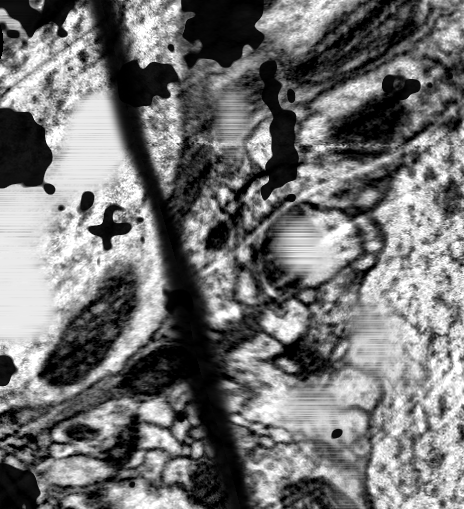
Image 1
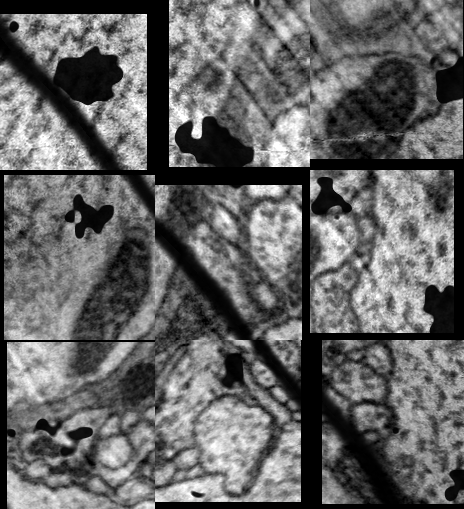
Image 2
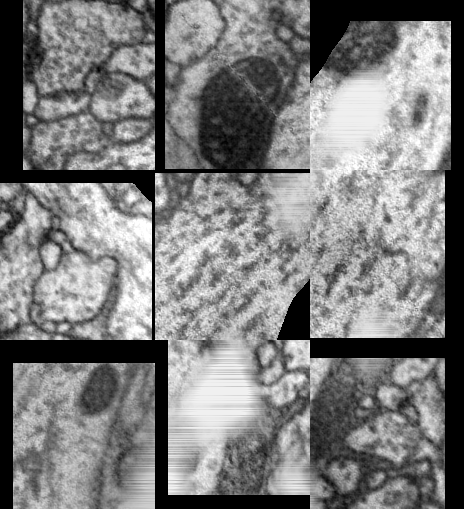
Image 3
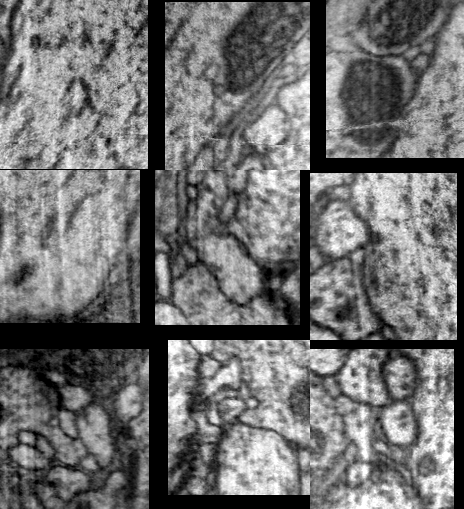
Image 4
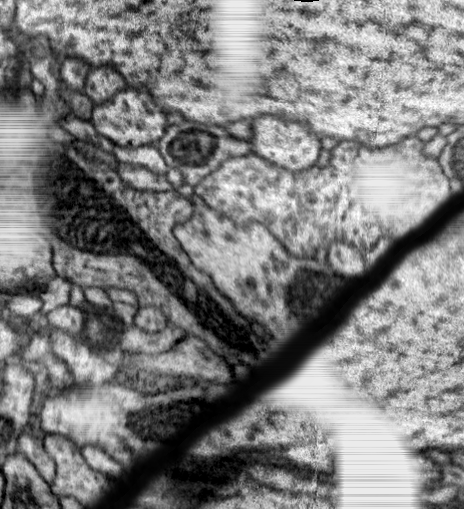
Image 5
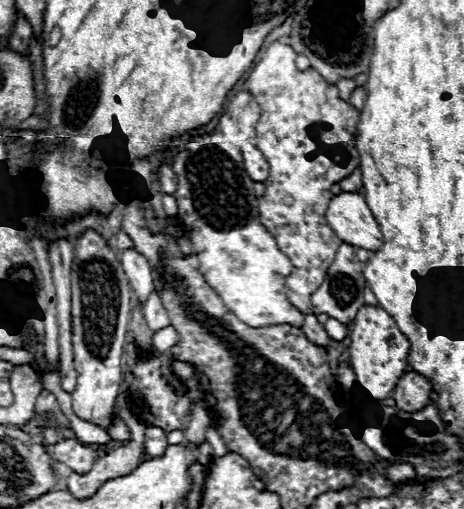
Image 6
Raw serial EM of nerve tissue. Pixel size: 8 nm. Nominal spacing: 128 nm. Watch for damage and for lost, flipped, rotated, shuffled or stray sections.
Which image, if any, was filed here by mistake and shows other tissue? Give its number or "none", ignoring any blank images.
none

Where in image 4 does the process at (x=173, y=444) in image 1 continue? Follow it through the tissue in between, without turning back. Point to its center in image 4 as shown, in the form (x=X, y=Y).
(x=95, y=421)

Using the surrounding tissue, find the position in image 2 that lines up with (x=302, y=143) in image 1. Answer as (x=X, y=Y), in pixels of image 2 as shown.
(x=325, y=140)

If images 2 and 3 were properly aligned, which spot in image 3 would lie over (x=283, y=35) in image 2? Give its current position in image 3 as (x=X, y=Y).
(x=115, y=465)

